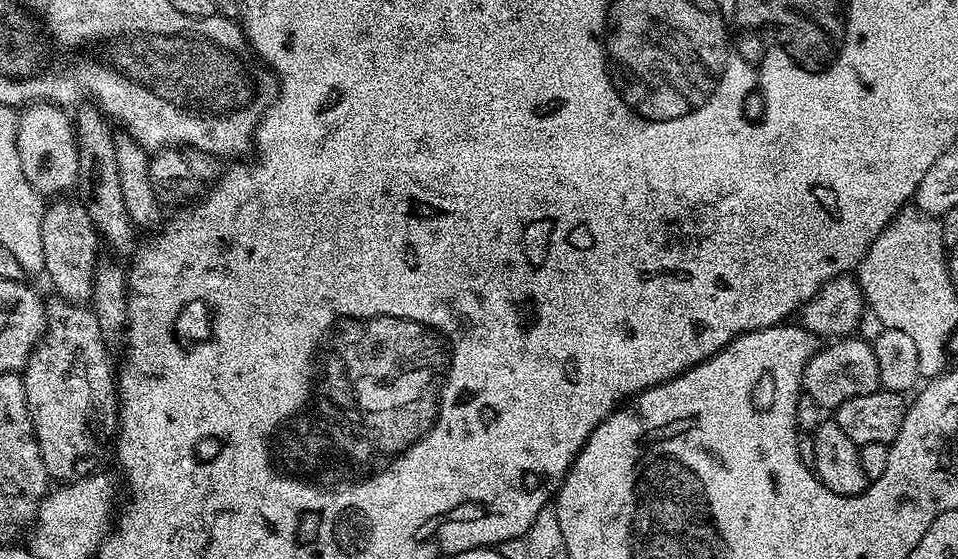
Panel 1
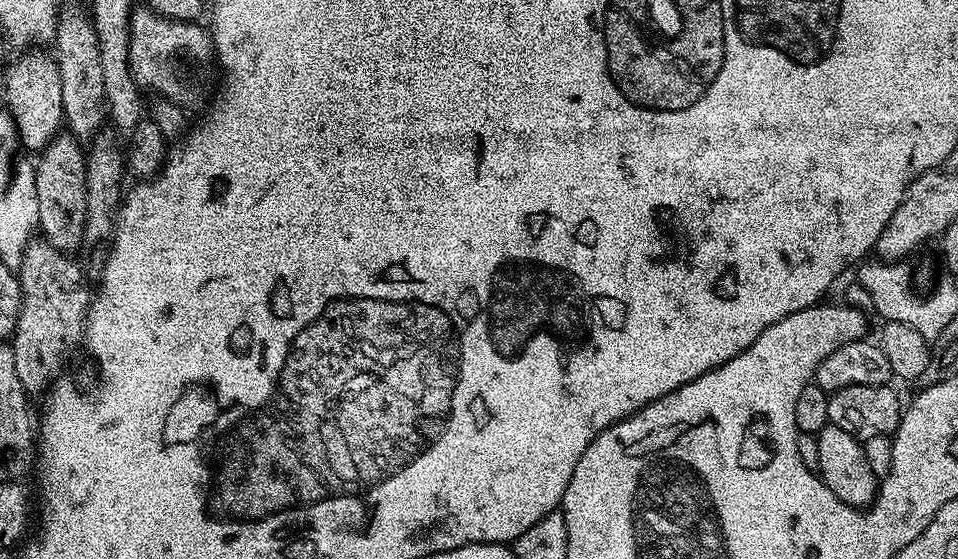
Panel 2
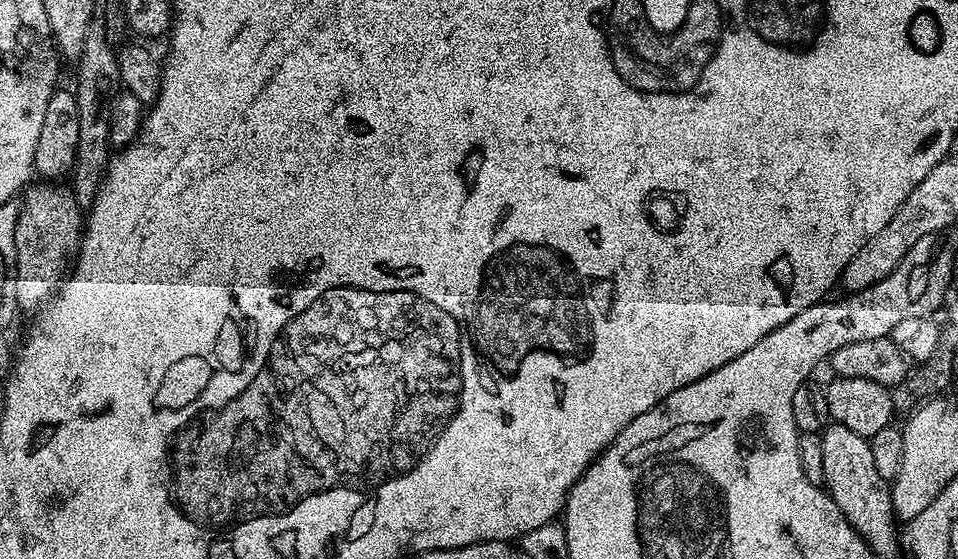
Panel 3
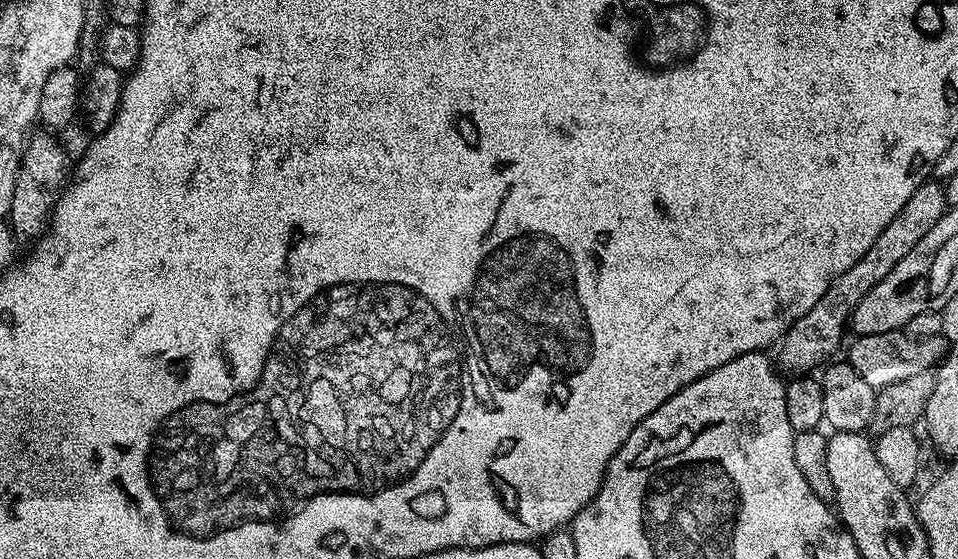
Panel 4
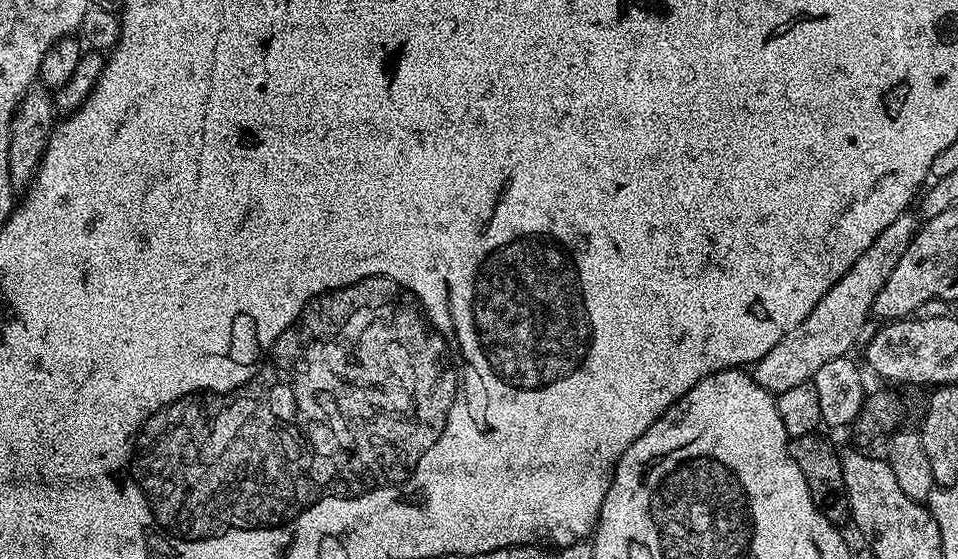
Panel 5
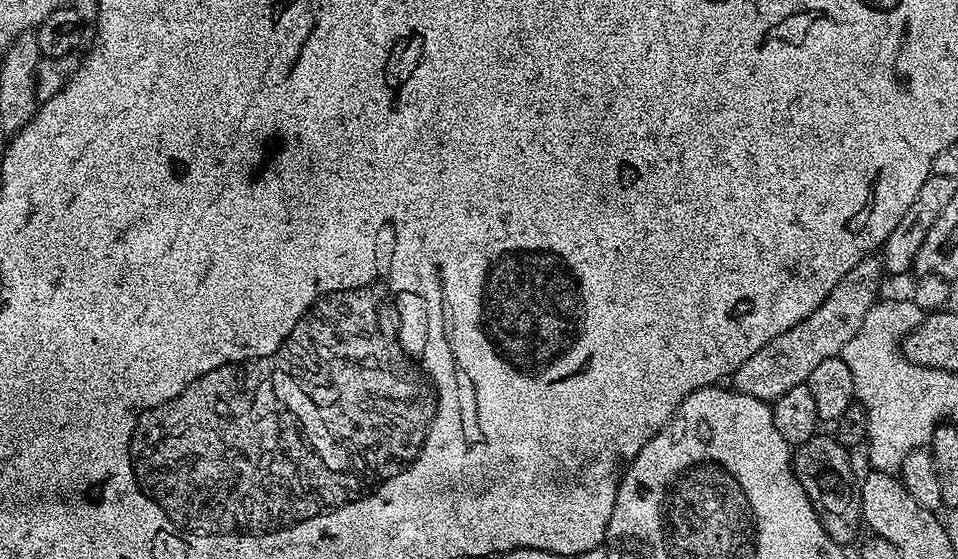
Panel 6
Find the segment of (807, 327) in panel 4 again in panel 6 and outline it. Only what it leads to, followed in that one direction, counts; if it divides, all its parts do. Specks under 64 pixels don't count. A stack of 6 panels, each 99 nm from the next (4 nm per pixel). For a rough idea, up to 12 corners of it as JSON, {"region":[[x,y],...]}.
{"region":[[862,258],[798,326],[734,374],[775,402],[840,356],[877,303],[884,261]]}

